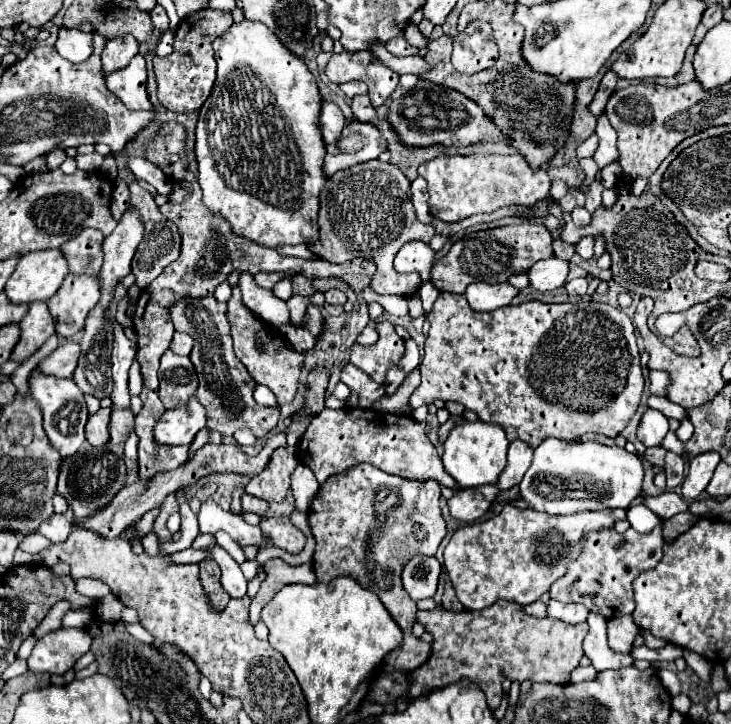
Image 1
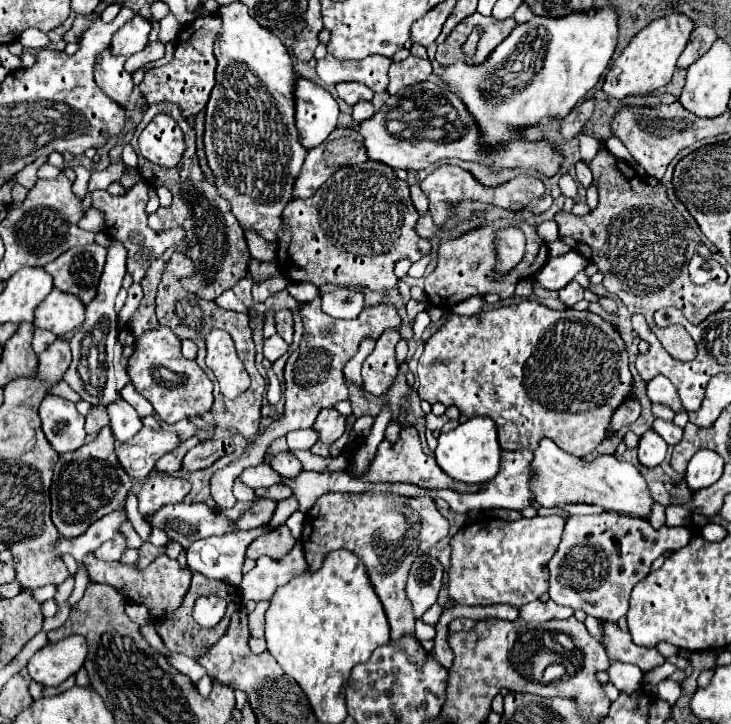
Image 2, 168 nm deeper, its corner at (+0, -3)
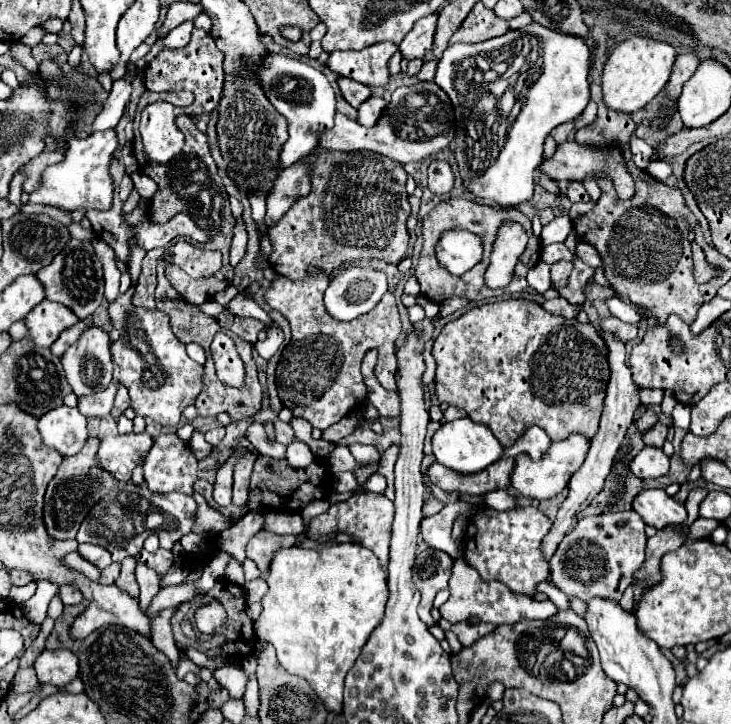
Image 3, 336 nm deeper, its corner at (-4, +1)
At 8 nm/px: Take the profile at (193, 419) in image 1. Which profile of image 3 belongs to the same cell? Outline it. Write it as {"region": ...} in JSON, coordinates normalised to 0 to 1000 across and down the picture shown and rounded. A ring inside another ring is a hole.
{"region":[[[171,599],[171,602],[141,602],[133,622],[133,641],[141,649],[149,649],[160,666],[176,666],[182,646],[190,641],[190,633],[204,624],[209,605],[196,599]]]}

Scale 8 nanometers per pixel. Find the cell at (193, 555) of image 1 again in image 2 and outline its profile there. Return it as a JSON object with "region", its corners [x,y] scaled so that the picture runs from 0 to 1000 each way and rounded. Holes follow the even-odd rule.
{"region":[[[349,729],[269,746],[256,757],[256,782],[264,790],[280,793],[283,798],[308,801],[319,809],[327,809],[332,796],[330,782],[335,773],[335,757],[363,732],[365,729]]]}

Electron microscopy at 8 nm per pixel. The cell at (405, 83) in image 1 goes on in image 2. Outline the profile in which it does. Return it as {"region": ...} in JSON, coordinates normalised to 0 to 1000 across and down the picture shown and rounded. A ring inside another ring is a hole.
{"region":[[[560,77],[549,86],[538,86],[532,94],[532,122],[529,127],[538,133],[549,122],[568,116],[573,110],[584,110],[584,102],[590,99],[590,86],[573,77]]]}

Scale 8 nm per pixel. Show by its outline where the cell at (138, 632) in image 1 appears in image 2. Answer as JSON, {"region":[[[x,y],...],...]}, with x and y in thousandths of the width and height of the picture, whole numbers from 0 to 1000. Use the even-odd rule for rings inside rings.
{"region":[[[234,901],[228,906],[228,912],[248,928],[253,931],[261,942],[272,942],[278,934],[280,934],[280,923],[275,917],[269,917],[264,909],[248,903],[248,901]]]}

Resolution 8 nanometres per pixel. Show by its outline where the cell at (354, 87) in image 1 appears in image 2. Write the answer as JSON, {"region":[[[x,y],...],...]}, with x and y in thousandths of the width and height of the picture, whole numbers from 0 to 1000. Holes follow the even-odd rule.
{"region":[[[466,113],[458,119],[461,130],[466,138],[472,138],[477,146],[486,146],[491,138],[508,138],[510,135],[510,124],[502,122],[499,116],[488,116],[488,113]]]}

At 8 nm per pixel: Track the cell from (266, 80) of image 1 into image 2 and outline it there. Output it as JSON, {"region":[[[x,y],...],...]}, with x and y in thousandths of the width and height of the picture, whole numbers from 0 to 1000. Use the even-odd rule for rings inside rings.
{"region":[[[335,6],[300,8],[297,19],[305,28],[305,39],[297,50],[297,116],[280,149],[280,213],[286,232],[294,243],[294,257],[305,273],[313,276],[316,293],[335,318],[349,318],[357,329],[379,334],[379,320],[390,318],[387,290],[401,276],[401,251],[417,224],[417,202],[412,202],[404,174],[401,146],[401,113],[406,113],[401,97],[401,77],[387,58],[341,22]]]}

